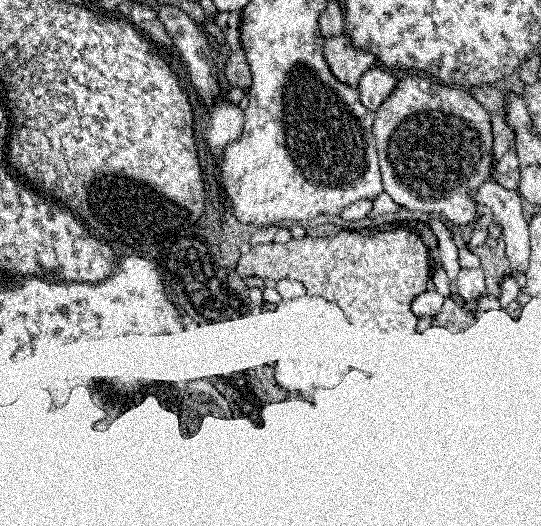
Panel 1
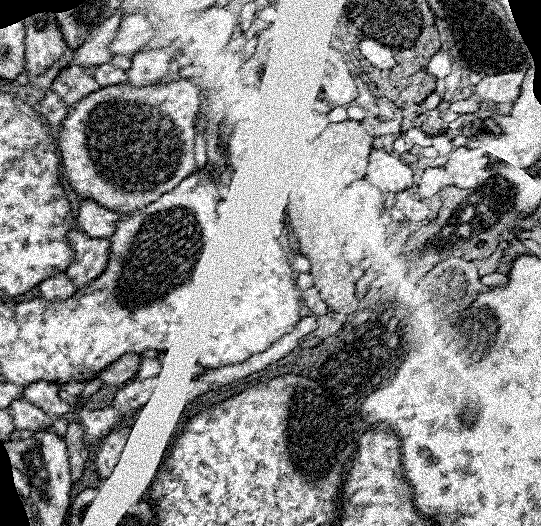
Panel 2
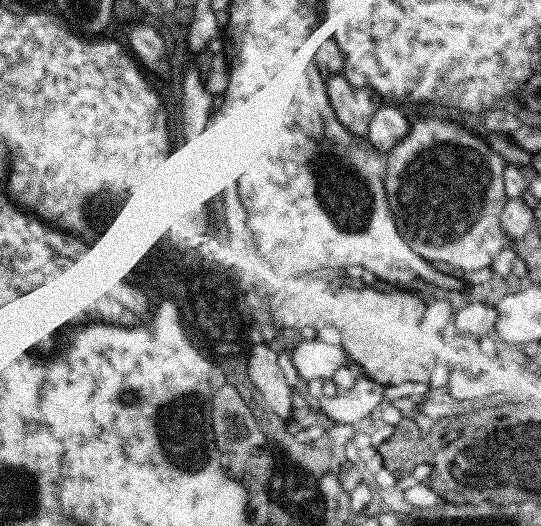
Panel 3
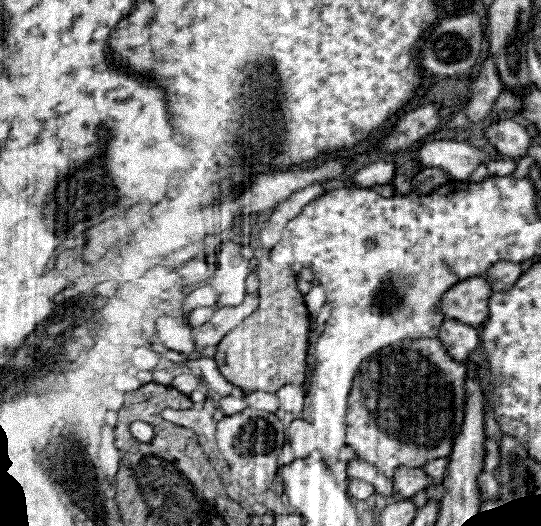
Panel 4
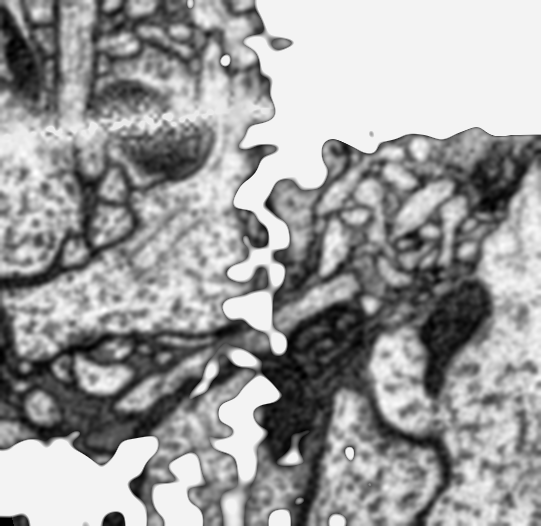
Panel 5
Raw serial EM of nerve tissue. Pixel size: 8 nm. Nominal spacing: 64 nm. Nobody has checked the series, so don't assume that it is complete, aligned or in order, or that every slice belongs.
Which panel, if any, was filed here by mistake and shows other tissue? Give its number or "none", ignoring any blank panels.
none

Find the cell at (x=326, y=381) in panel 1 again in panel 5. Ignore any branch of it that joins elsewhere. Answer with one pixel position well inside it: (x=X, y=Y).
(x=334, y=257)

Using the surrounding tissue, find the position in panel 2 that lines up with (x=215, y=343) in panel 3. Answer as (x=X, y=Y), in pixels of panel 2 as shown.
(x=391, y=352)

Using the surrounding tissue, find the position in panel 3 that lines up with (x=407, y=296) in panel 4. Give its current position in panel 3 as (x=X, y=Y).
(x=348, y=182)

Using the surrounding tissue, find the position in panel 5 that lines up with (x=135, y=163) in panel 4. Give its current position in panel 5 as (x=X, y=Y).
(x=400, y=363)

